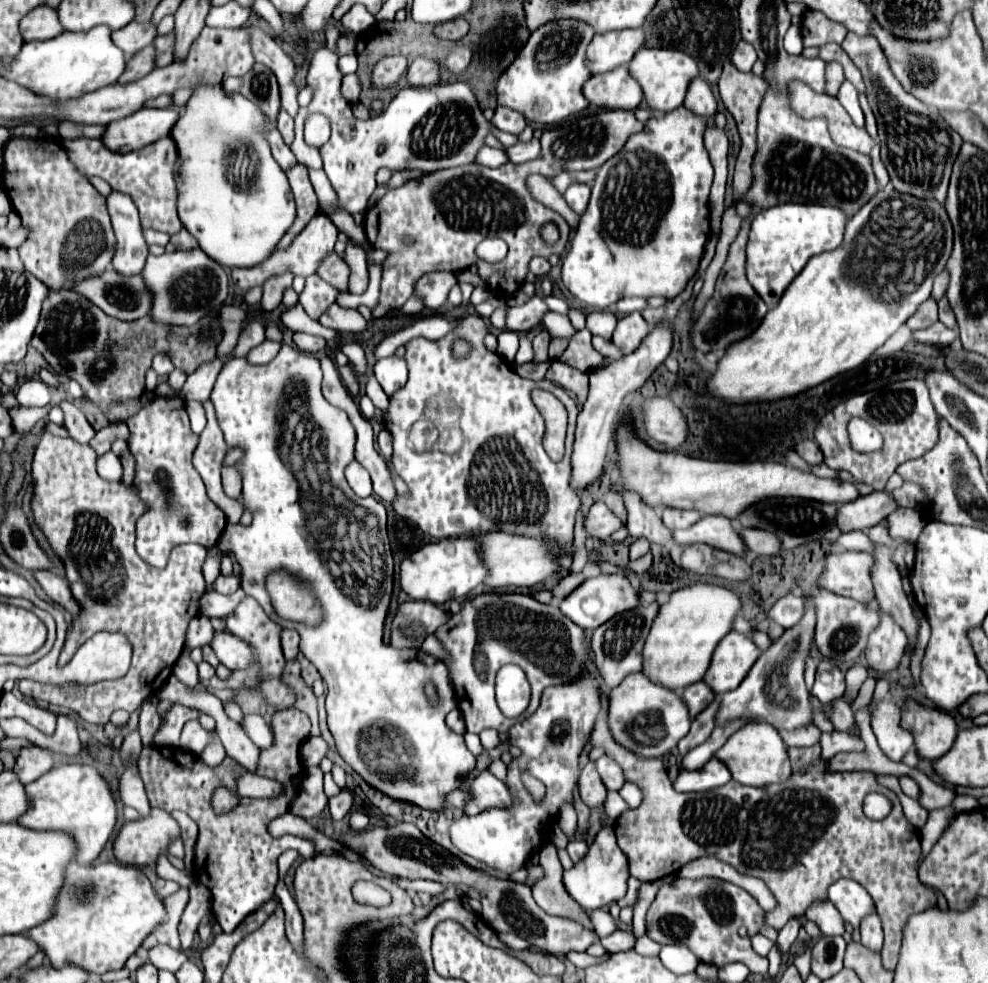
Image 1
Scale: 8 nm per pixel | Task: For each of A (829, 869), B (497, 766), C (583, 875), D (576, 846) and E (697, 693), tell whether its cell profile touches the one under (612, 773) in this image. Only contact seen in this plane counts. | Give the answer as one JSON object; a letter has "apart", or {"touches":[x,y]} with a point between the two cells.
{"A":{"touches":[617,765]},"B":"apart","C":"apart","D":"apart","E":"apart"}

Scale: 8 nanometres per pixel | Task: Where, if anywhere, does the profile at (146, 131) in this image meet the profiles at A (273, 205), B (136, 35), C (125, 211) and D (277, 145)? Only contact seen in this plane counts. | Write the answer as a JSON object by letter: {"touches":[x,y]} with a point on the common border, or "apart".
{"A":{"touches":[173,124]},"B":"apart","C":"apart","D":"apart"}

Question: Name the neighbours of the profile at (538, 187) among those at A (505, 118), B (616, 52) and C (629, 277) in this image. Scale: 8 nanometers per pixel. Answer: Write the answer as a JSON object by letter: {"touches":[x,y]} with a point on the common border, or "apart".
{"A":"apart","B":"apart","C":{"touches":[578,225]}}

